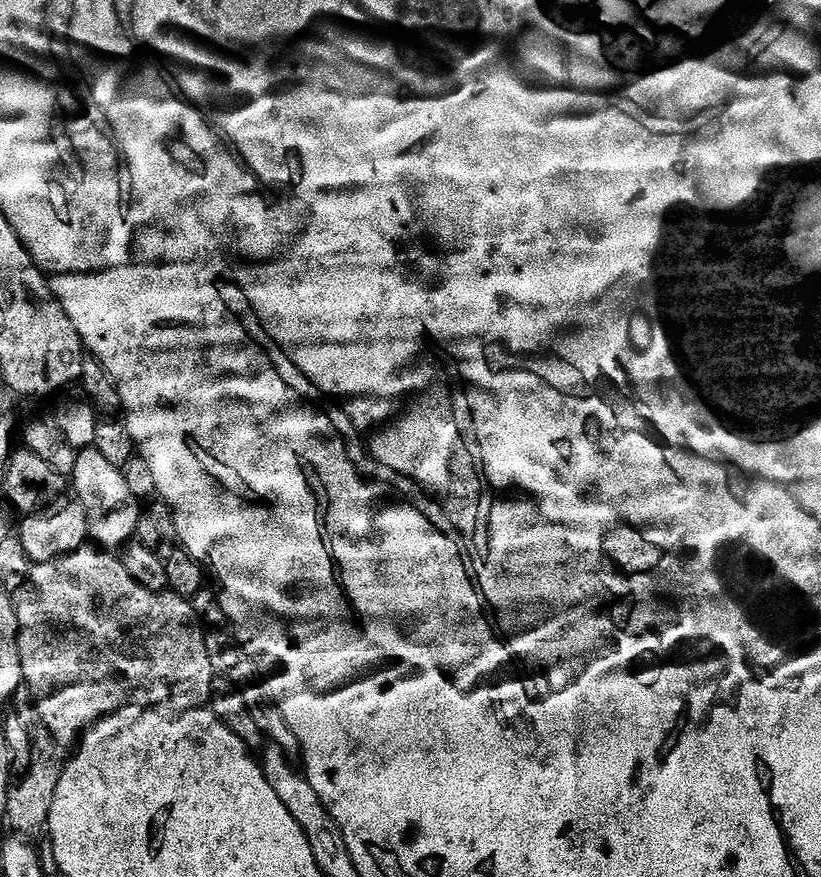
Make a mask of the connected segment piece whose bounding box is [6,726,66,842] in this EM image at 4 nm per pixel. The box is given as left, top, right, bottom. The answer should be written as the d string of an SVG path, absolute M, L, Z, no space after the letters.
M40 726L31 733L32 735L32 757L30 758L30 766L26 770L26 774L19 777L13 783L12 790L8 794L8 819L6 821L7 827L12 827L11 831L15 835L29 841L36 842L36 839L41 835L42 837L48 830L48 819L50 818L50 806L54 806L54 794L58 794L58 782L64 773L64 765L66 763L66 756L63 756L61 745L56 743L48 729Z

